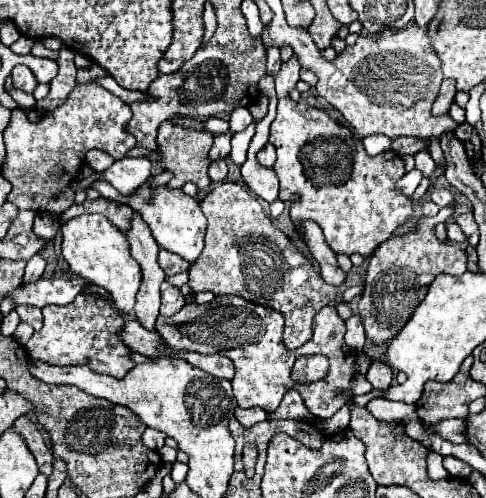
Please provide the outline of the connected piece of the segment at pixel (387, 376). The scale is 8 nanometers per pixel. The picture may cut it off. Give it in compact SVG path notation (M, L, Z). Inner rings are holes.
M372 360L370 368L368 368L368 374L366 374L366 380L368 380L374 388L384 390L384 388L390 386L392 376L394 376L394 372L392 372L392 368L390 368L388 364L384 364L384 362L380 362L380 360Z

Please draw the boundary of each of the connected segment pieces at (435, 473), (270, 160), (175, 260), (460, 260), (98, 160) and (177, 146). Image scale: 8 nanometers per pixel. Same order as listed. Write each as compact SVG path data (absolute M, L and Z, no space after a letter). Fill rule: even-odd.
M428 452L428 474L434 480L442 480L448 476L446 468L442 466L442 456L438 452Z
M266 142L266 146L258 152L258 162L260 162L262 166L270 168L270 166L274 164L274 160L276 160L276 148L274 148L270 142Z
M160 250L160 254L158 254L158 264L160 264L160 268L166 272L166 276L186 272L186 270L192 266L192 264L186 262L184 258L178 258L176 254L170 254L170 252L166 252L166 250Z
M448 206L442 208L434 218L422 218L416 232L388 238L370 256L364 278L364 292L358 302L358 314L366 328L366 338L372 344L388 344L390 338L402 330L402 324L410 320L410 314L414 314L416 306L428 294L430 282L438 274L460 276L466 272L466 250L450 242L440 242L434 234L434 226L438 222L446 222L452 212L454 208Z
M90 150L88 154L86 154L86 164L94 170L94 172L98 172L98 174L102 174L104 170L108 170L110 166L112 166L112 156L108 156L106 152L100 152L100 150Z
M164 122L158 128L158 146L160 146L162 162L164 162L166 170L174 172L174 178L168 182L170 188L182 188L186 182L192 182L200 188L208 188L212 184L212 180L208 176L208 166L210 166L208 150L212 148L212 140L214 140L214 136L210 132L196 132L196 130L182 128L172 122Z

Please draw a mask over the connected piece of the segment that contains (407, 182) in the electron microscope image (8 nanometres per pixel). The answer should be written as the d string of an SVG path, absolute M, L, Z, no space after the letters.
M412 170L412 172L406 172L406 176L404 178L400 178L398 180L398 190L402 192L402 194L406 194L408 198L412 196L412 192L418 188L418 184L422 182L422 178L424 178L424 174L420 172L420 170Z

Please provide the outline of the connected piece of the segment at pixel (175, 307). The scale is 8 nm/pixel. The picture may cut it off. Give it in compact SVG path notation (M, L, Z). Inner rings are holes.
M162 282L162 306L160 306L160 314L162 316L172 316L176 314L182 306L186 304L182 292L178 288L174 288L168 282Z

